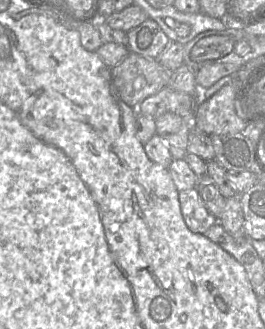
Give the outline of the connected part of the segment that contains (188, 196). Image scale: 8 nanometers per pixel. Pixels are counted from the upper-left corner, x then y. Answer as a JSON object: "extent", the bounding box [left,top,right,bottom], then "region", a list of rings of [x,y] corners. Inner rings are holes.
{"extent":[179,187,218,234],"region":[[[197,187],[179,191],[179,201],[184,221],[192,232],[205,234],[218,222],[204,205]]]}

